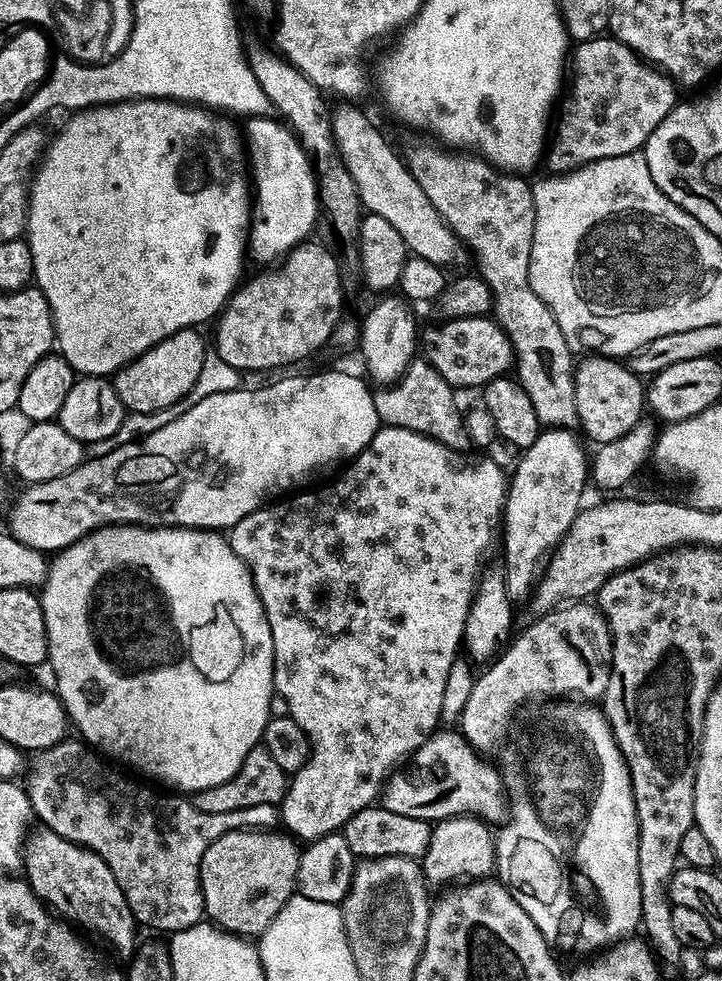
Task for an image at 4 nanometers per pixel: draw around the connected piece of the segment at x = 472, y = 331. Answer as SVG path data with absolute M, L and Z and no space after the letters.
M491 315L476 317L454 317L445 319L442 324L423 329L422 356L446 378L453 389L483 389L491 380L508 376L513 371L516 352L512 349L510 338Z

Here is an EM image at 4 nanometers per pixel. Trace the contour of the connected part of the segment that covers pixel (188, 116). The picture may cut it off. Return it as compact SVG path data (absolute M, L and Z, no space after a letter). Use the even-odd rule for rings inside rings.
M137 100L104 104L77 111L73 116L76 117L57 134L56 141L53 139L47 145L43 159L31 177L26 236L34 262L32 275L35 287L40 289L48 309L53 312L52 325L56 331L54 344L59 355L80 376L108 378L170 334L183 328L196 328L203 320L211 321L228 303L229 296L242 280L240 271L244 268L244 260L246 264L248 225L252 222L254 200L246 175L246 144L241 129L235 128L231 124L233 121L223 115L178 100ZM180 167L189 168L196 175L196 184L200 188L180 188Z

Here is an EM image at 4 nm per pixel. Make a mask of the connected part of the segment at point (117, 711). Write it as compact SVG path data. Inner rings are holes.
M113 524L109 527L96 528L88 535L76 540L70 546L60 549L51 557L48 566L48 577L46 582L39 589L40 605L42 606L42 618L46 622L46 638L48 639L48 659L47 663L52 664L52 672L56 675L56 685L54 691L64 704L64 711L68 714L71 727L77 728L79 739L91 746L97 753L111 758L113 761L121 760L124 764L129 764L132 768L137 768L144 776L153 776L156 780L161 780L164 784L173 784L175 791L180 794L195 794L202 790L210 790L210 786L222 786L238 774L242 762L246 762L246 754L254 750L264 739L264 728L270 719L270 702L274 693L272 675L274 674L274 642L270 634L268 619L264 613L262 602L256 593L256 587L252 581L252 575L247 566L234 554L234 550L228 545L227 539L219 531L205 530L202 528L141 528L131 524Z

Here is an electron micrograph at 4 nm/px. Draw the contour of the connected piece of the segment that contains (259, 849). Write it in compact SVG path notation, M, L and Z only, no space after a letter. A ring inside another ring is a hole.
M239 828L210 842L200 867L205 917L235 936L261 936L296 892L301 851L301 845L280 830Z

